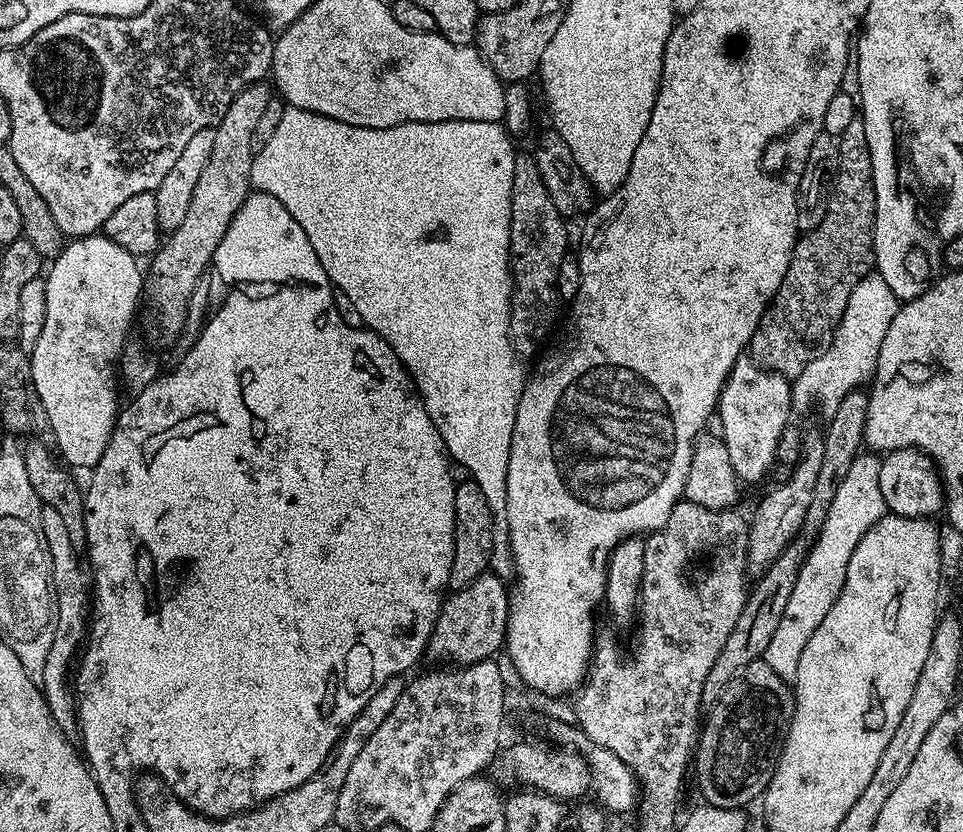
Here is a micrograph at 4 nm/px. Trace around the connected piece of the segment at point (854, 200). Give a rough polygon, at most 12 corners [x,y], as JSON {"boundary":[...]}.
{"boundary":[[863,119],[838,137],[828,209],[752,335],[795,378],[829,346],[876,259]]}

